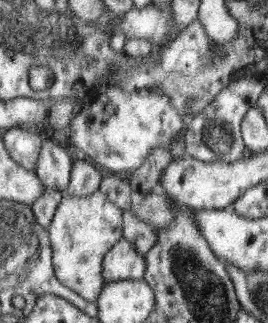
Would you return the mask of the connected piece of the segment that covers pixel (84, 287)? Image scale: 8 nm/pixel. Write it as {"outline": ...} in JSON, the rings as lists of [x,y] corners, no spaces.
{"outline":[[[99,190],[85,197],[65,194],[46,229],[53,244],[53,264],[58,280],[87,301],[95,302],[106,285],[103,277],[106,253],[127,237],[127,209],[119,208],[107,193]]]}

